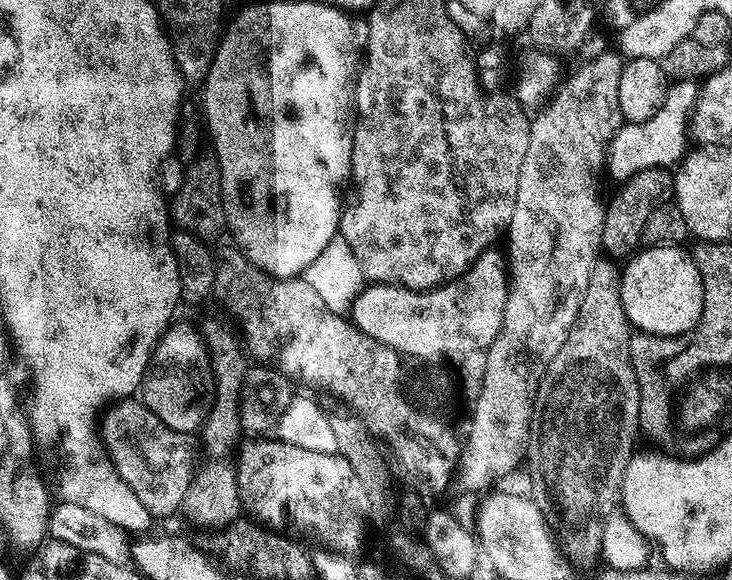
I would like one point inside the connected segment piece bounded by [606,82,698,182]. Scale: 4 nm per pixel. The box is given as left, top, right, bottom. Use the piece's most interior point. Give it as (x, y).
(659, 142)

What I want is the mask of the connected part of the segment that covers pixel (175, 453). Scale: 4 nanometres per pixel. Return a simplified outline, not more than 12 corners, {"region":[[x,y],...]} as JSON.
{"region":[[125,398],[98,431],[153,518],[181,509],[193,437]]}

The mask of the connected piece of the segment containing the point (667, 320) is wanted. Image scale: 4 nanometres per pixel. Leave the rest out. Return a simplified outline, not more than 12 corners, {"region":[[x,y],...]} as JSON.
{"region":[[680,246],[644,248],[619,273],[633,329],[683,336],[704,283]]}

